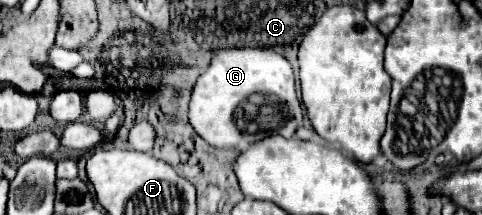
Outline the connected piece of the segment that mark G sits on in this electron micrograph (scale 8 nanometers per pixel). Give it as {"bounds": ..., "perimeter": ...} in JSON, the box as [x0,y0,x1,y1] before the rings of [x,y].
{"bounds":[188,48,300,148],"perimeter":[[[234,48],[228,52],[218,52],[208,70],[198,76],[192,96],[188,120],[194,132],[204,138],[214,148],[244,148],[252,142],[252,134],[238,130],[234,122],[236,108],[252,94],[274,94],[286,106],[300,106],[294,88],[294,72],[282,54],[270,48]]]}

